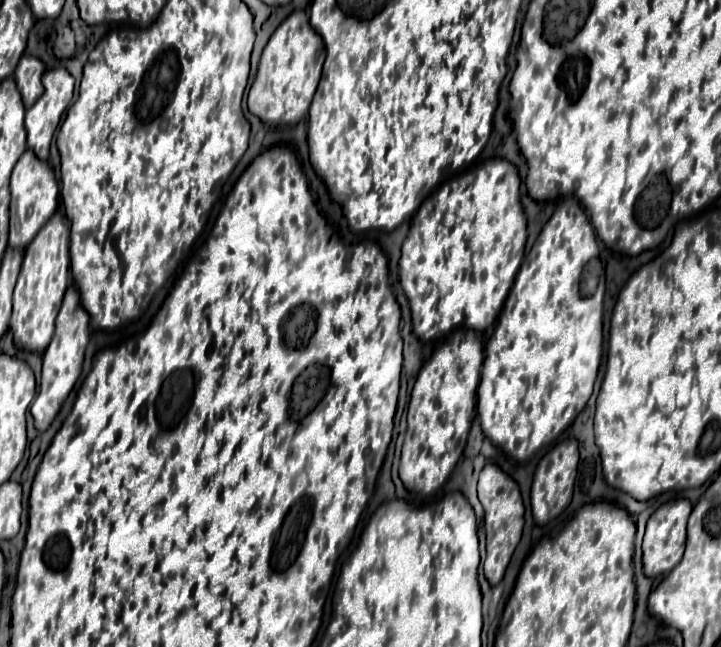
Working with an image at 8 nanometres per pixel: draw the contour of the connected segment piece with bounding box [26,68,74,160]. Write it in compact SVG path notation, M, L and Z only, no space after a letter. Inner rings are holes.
M54 68L42 76L42 84L46 88L44 94L26 110L26 130L28 148L34 150L40 160L48 160L52 136L72 100L74 78L66 68Z

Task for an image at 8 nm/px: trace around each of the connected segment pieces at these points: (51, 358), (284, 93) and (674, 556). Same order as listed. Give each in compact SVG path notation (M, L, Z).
M70 286L64 294L64 302L60 308L60 314L56 318L56 332L54 338L50 342L50 346L44 352L44 366L42 366L42 384L40 384L40 392L36 396L36 400L30 406L30 412L34 416L34 424L40 432L48 430L52 420L56 418L56 414L62 408L62 402L66 400L66 396L70 394L70 390L74 388L80 372L82 372L82 364L84 364L84 352L90 340L90 316L88 312L82 308L80 304L80 294L74 286Z
M304 10L292 12L272 34L266 44L256 80L248 94L248 110L262 122L272 126L292 126L298 124L310 108L312 96L318 88L324 64L324 44L322 38L312 30L308 14Z
M674 500L674 502L666 502L650 516L642 542L644 576L656 578L660 574L666 574L682 560L684 544L686 544L686 522L690 512L692 512L692 504L688 500Z

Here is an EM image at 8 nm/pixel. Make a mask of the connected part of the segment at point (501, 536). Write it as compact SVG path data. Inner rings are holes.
M488 464L478 480L478 498L484 506L484 520L486 520L486 560L484 560L484 576L490 582L490 586L496 586L506 572L506 566L520 542L518 530L522 536L524 526L524 504L520 498L518 484L506 476L496 464Z

